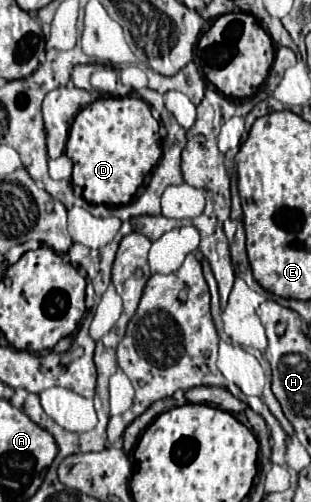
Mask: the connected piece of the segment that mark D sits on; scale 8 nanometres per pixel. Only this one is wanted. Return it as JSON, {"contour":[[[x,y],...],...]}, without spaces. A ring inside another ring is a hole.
{"contour":[[[103,96],[85,106],[73,120],[69,130],[69,140],[65,154],[73,162],[73,184],[81,188],[83,198],[89,204],[105,204],[105,206],[121,206],[127,204],[137,188],[145,182],[157,160],[161,158],[161,136],[159,122],[151,116],[151,108],[139,96]]]}

